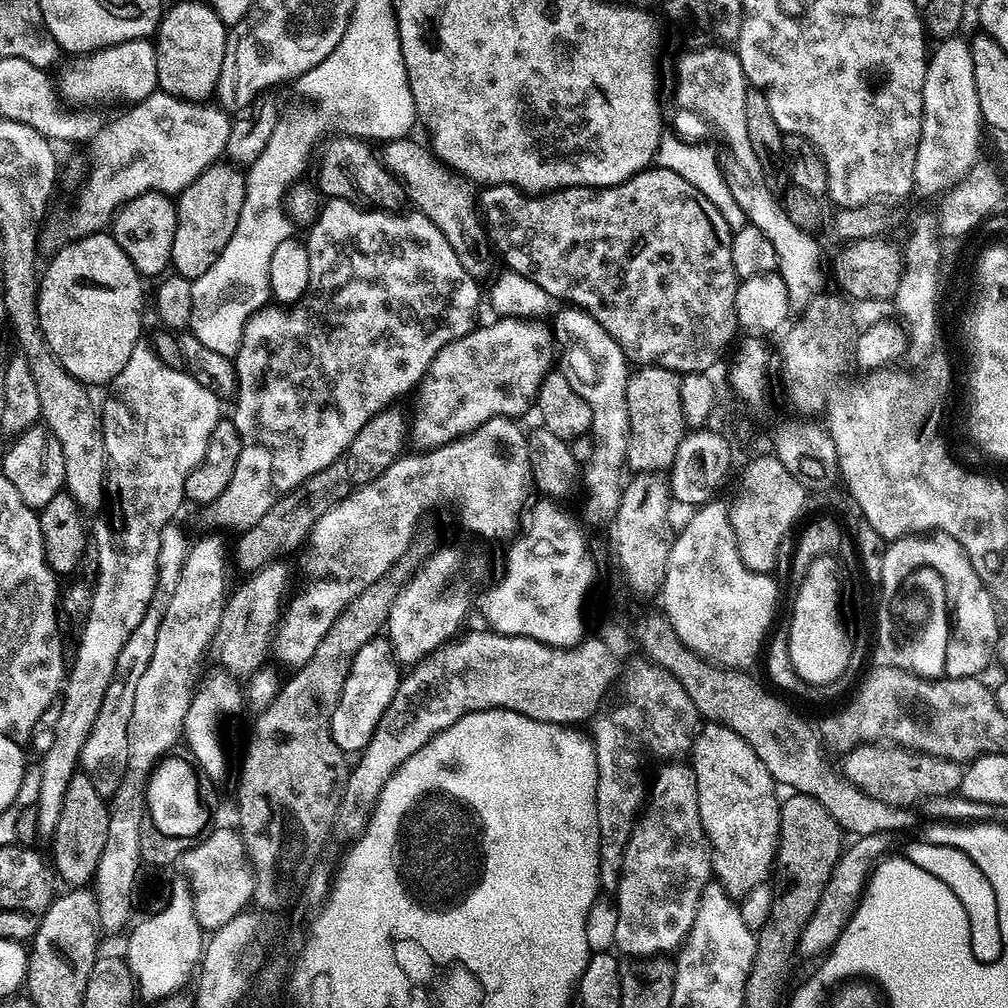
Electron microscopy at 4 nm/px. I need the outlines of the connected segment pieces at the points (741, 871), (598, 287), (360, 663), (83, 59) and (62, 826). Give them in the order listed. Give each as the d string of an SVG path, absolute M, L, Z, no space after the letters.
M708 722L697 731L690 749L690 767L696 775L698 786L698 814L702 818L704 833L712 854L712 874L728 895L735 900L742 899L760 883L769 879L774 868L776 850L780 842L780 805L776 800L778 785L772 779L770 770L762 766L762 758L750 750L750 746L734 730L725 724Z
M649 166L629 180L615 184L609 188L557 188L555 192L543 194L525 194L513 184L490 184L479 193L478 208L486 225L487 234L493 249L505 260L507 267L513 272L528 276L543 290L553 301L564 300L569 305L581 308L588 312L622 346L624 357L636 366L651 366L653 368L668 368L677 374L704 374L708 367L723 354L732 339L737 339L738 325L734 298L738 277L734 270L732 257L732 234L725 218L718 207L710 202L704 194L690 182L674 173L670 169L659 166Z
M383 635L366 642L366 646L362 646L362 650L354 654L354 662L350 666L346 686L342 686L342 698L334 710L332 719L332 737L345 754L352 754L352 752L359 754L364 751L382 714L386 714L386 706L390 706L401 679L402 668L393 652L392 641Z
M151 39L131 40L100 48L96 52L80 54L73 64L68 64L58 76L58 92L72 106L100 106L96 104L120 104L131 106L145 100L158 88L158 58L156 45Z
M77 774L72 777L70 786L66 790L66 799L62 802L62 818L58 820L56 834L52 843L52 852L56 855L55 875L61 876L68 883L68 886L88 886L93 883L96 871L98 870L98 858L102 858L102 846L106 846L106 830L110 826L108 813L110 804L105 797L94 790L90 778L83 774Z

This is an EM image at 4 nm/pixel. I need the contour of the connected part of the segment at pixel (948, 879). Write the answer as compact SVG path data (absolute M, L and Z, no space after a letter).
M922 840L904 850L905 859L926 870L928 874L944 882L952 892L952 896L962 903L967 914L967 926L970 929L970 954L981 962L993 960L1002 952L1001 930L998 929L997 900L994 898L993 887L986 881L986 876L977 868L977 864L964 851L951 847L949 844L933 844Z

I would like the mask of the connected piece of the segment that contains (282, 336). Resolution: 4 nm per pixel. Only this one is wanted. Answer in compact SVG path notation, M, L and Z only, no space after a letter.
M329 199L327 203L321 207L320 215L316 217L316 221L310 225L307 229L308 240L306 239L306 247L308 250L308 257L310 258L310 282L308 283L308 290L296 301L295 304L288 306L265 306L256 311L256 313L248 319L246 326L244 327L244 333L242 334L242 342L240 343L240 349L238 354L234 358L236 366L236 381L238 383L238 391L234 397L234 403L236 403L235 415L238 417L238 427L240 430L240 441L242 442L242 454L238 454L238 466L234 466L234 478L230 478L230 486L226 486L226 490L222 490L222 494L218 494L218 498L214 498L209 504L203 505L202 511L204 512L200 516L200 520L205 524L205 529L208 530L220 530L216 528L225 528L228 532L233 534L239 534L244 532L250 526L254 526L254 522L258 522L258 518L262 518L262 514L266 514L266 510L270 510L274 506L274 502L278 502L280 496L285 496L290 490L294 490L294 486L298 486L302 482L306 482L306 478L310 478L314 474L318 474L318 470L322 470L326 466L330 466L330 462L334 462L341 454L343 454L350 442L354 442L354 438L358 434L358 430L362 430L362 426L366 426L366 422L370 418L374 418L374 414L383 412L386 408L391 408L397 403L396 399L399 396L404 396L413 391L416 385L419 384L421 378L426 374L426 370L430 366L430 362L434 362L434 358L438 354L438 350L442 350L442 346L446 346L450 342L454 342L458 338L462 338L465 334L472 331L477 327L478 319L476 320L476 311L480 308L480 288L478 280L471 277L470 274L462 268L460 262L458 262L458 255L454 252L454 247L450 246L450 242L447 241L446 235L442 234L442 230L438 228L430 220L417 210L410 211L409 216L400 216L404 214L393 214L388 210L369 210L367 207L361 206L359 203L352 203L351 200L333 200Z

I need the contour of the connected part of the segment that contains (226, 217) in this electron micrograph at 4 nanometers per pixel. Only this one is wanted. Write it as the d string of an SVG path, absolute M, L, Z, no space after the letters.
M217 162L207 168L190 186L175 197L176 229L171 267L175 275L187 280L197 280L218 262L218 254L226 250L234 226L238 226L238 214L242 214L242 202L246 194L245 173L231 162Z

